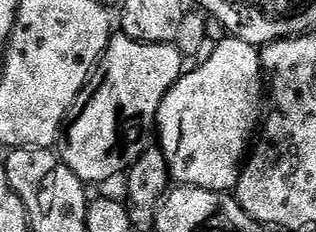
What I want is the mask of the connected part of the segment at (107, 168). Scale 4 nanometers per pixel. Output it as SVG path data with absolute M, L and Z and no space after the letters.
M119 31L113 32L106 51L96 65L96 72L88 79L78 95L71 114L62 133L62 144L58 152L60 158L85 183L91 181L108 181L131 169L132 164L144 153L146 142L144 136L156 124L156 116L162 107L162 99L172 90L176 80L186 69L186 58L175 44L147 45L141 41L130 39Z

